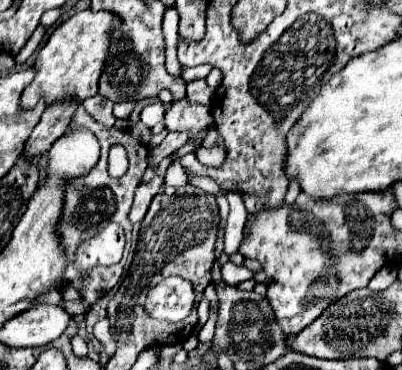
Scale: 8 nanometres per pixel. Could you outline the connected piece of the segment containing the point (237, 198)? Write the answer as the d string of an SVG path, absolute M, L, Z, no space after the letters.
M227 191L225 197L231 205L231 213L229 213L227 227L225 227L225 253L231 255L239 249L243 227L247 221L247 209L243 205L243 195L239 191Z

